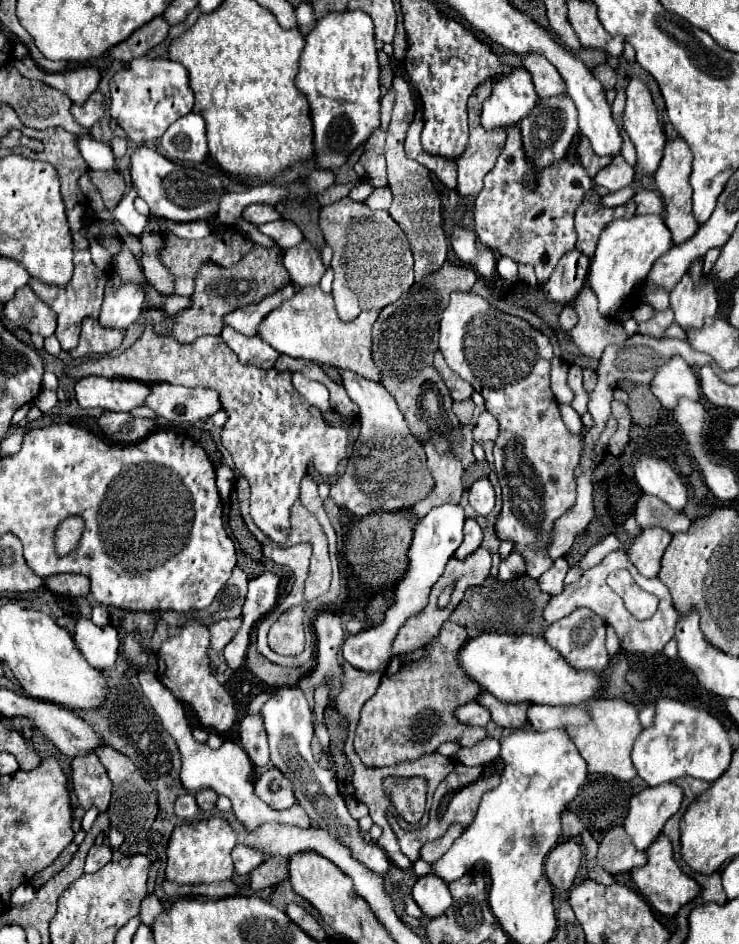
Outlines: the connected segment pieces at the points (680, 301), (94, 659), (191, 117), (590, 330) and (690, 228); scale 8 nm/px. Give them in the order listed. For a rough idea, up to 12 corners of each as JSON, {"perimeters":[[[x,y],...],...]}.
{"perimeters":[[[685,274],[671,292],[683,330],[717,314],[715,284],[693,288]],[[79,618],[79,654],[97,670],[119,656],[119,634]],[[203,118],[175,120],[161,136],[169,158],[205,162]],[[587,280],[575,296],[579,322],[569,338],[599,360],[605,346],[623,344],[619,322],[597,312]],[[667,142],[655,172],[673,244],[699,230],[691,212],[691,150]]]}

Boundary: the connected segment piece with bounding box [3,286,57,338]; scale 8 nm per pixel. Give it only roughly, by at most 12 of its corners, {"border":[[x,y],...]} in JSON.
{"border":[[29,286],[15,292],[3,314],[13,326],[49,338],[55,314]]}

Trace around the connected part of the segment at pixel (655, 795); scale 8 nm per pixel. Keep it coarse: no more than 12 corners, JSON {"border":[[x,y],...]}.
{"border":[[645,788],[629,800],[623,828],[645,850],[679,810],[679,788]]}

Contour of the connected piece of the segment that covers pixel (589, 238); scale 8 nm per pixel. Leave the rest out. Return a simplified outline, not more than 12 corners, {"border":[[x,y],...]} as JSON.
{"border":[[587,194],[575,216],[575,248],[593,258],[599,234],[611,220],[635,214],[631,202],[599,208]]}

